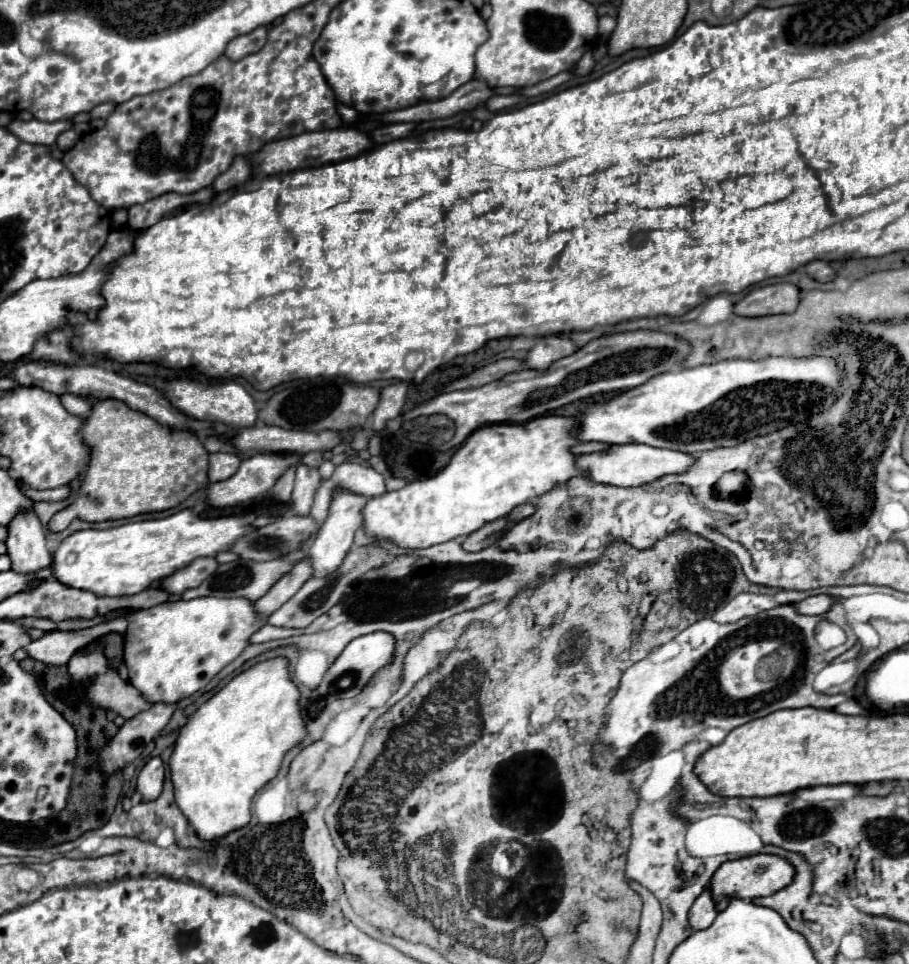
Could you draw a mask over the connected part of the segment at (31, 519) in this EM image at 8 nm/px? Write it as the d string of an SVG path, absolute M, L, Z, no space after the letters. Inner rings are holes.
M21 510L7 524L7 554L15 572L41 570L51 564L51 552L45 546L45 534L35 510Z

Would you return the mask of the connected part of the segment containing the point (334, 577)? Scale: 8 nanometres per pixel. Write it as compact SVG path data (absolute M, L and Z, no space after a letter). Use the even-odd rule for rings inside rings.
M373 542L373 544L365 544L365 546L353 546L349 552L347 552L347 556L343 558L343 562L341 562L341 566L335 570L335 572L331 572L331 574L327 574L327 576L313 576L313 578L309 578L303 586L301 586L301 590L289 600L289 602L285 602L277 612L273 612L271 616L269 616L269 624L273 624L273 626L281 626L281 628L307 628L315 618L319 618L321 614L325 614L329 608L333 608L339 600L341 600L341 596L343 594L347 594L351 588L353 588L353 584L359 580L359 578L363 578L365 574L375 574L381 566L385 566L385 564L389 564L391 560L393 560L395 556L391 556L385 548L381 548L377 542Z

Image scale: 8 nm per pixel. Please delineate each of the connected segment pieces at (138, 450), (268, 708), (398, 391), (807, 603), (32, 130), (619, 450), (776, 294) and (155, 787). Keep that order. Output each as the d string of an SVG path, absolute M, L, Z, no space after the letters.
M113 398L97 400L93 404L91 416L83 422L81 436L83 436L83 444L89 446L87 472L81 480L81 486L79 486L81 490L79 490L75 502L71 502L63 510L59 510L49 520L51 532L65 530L71 524L71 520L75 520L75 518L85 520L85 522L103 522L103 520L131 518L131 516L147 514L147 512L163 512L163 510L179 506L193 492L207 486L207 482L209 482L209 478L207 478L209 452L205 450L205 446L199 442L197 436L193 436L191 432L159 426L147 414L127 408L125 402L119 402Z
M277 656L257 662L237 674L187 718L187 724L179 730L179 738L169 758L169 768L175 786L175 802L199 838L215 840L249 824L255 792L277 776L283 756L307 736L299 696L299 688L289 678L289 660L285 656Z
M397 382L397 384L391 384L391 386L381 390L381 402L375 408L373 418L371 418L371 426L379 436L385 434L387 422L393 420L395 416L399 416L401 408L405 404L405 396L407 396L407 384L405 382Z
M819 594L819 596L805 598L803 602L797 602L797 606L799 606L801 614L825 614L835 604L835 600L837 600L835 596Z
M13 120L7 130L13 132L19 140L29 142L29 144L45 144L51 146L55 144L57 136L65 130L73 128L73 120L65 120L65 122L41 122L41 120Z
M621 444L613 446L603 452L593 452L593 454L581 454L579 456L579 466L589 472L589 478L595 482L603 484L613 484L613 486L643 486L649 484L661 476L667 474L685 474L691 470L695 464L695 456L669 450L669 448L655 448L647 444Z
M771 284L751 290L741 302L735 304L739 316L763 316L763 314L791 314L799 304L801 290L795 284Z
M151 758L143 770L139 772L139 778L137 778L137 790L143 798L159 798L161 794L161 788L163 788L163 774L165 774L165 768L163 768L163 762L161 758Z

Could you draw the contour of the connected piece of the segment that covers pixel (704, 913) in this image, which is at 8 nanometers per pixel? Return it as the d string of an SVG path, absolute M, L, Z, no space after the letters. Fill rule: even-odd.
M705 888L689 910L689 922L691 922L693 930L703 930L713 924L715 916L717 916L717 910L715 910L715 902L711 898L711 890Z

